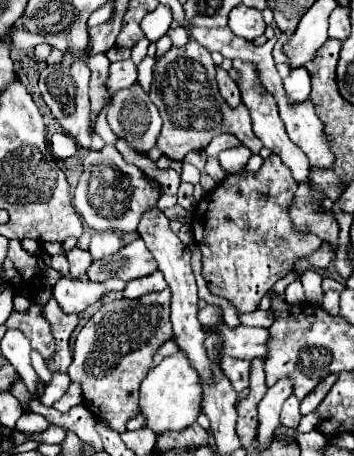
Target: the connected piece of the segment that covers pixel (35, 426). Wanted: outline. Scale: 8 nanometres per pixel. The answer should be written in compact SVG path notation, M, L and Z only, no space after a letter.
M23 412L23 416L17 420L17 428L21 432L27 432L27 434L39 434L47 428L49 424L43 422L41 424L41 416L39 414L33 414L33 412Z

